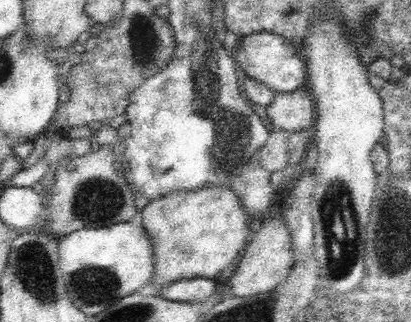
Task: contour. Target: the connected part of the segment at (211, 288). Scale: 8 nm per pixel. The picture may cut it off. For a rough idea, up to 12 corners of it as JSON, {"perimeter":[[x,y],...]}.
{"perimeter":[[214,279],[179,280],[156,295],[204,304],[216,293]]}

